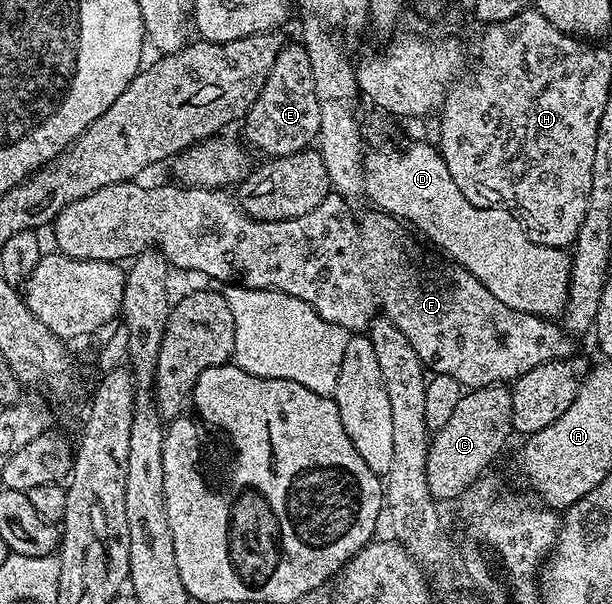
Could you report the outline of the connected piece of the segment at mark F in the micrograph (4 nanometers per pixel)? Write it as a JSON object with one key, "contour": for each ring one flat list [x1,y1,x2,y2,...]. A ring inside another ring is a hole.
{"contour":[[140,181,115,183,114,185,106,185,86,197,66,205,66,209,59,211,50,227,50,231,56,234,55,250,61,255,69,255,71,259,97,259,107,263,120,263,121,261,131,260,133,257,142,254,142,252,155,248,155,250,164,254,169,268,176,270,177,267,180,271,197,271,198,274,205,275,208,279,217,279,220,285,257,287,267,291,290,293,290,297,298,297,298,301,306,301,306,305,310,305,316,310,318,317,322,317,326,321,346,329,349,333,367,332,373,319,382,313,383,318,394,321,394,325,398,325,398,329,402,329,402,333,406,333,406,341,410,341,410,345,414,345,414,353,418,353,418,357,429,372,445,375,446,377,454,377,454,381,458,381,461,388,464,389,508,385,518,377,530,373,530,369,534,369,546,361,567,359,573,354,573,336,559,322,539,315,527,315,521,311,510,309,510,305,502,305,502,301,498,301,498,297,494,297,494,293,490,293,490,289,486,289,486,285,482,285,482,281,478,281,478,277,471,275,465,267,447,265,448,267,444,268,436,267,433,271,423,271,422,268,416,267,416,247,412,244,411,237,408,236,409,228,401,220,388,214,387,211,371,209,372,211,366,212,361,217,359,223,356,220,355,213,352,212,351,205,348,204,351,202,345,196,330,193,324,198,322,205,318,205,318,209,310,209,310,213,302,213,302,217,283,219,282,221,262,221,245,213,244,208,240,205,239,198,233,192,231,195,231,190,217,189,215,187,175,186,143,187]]}

